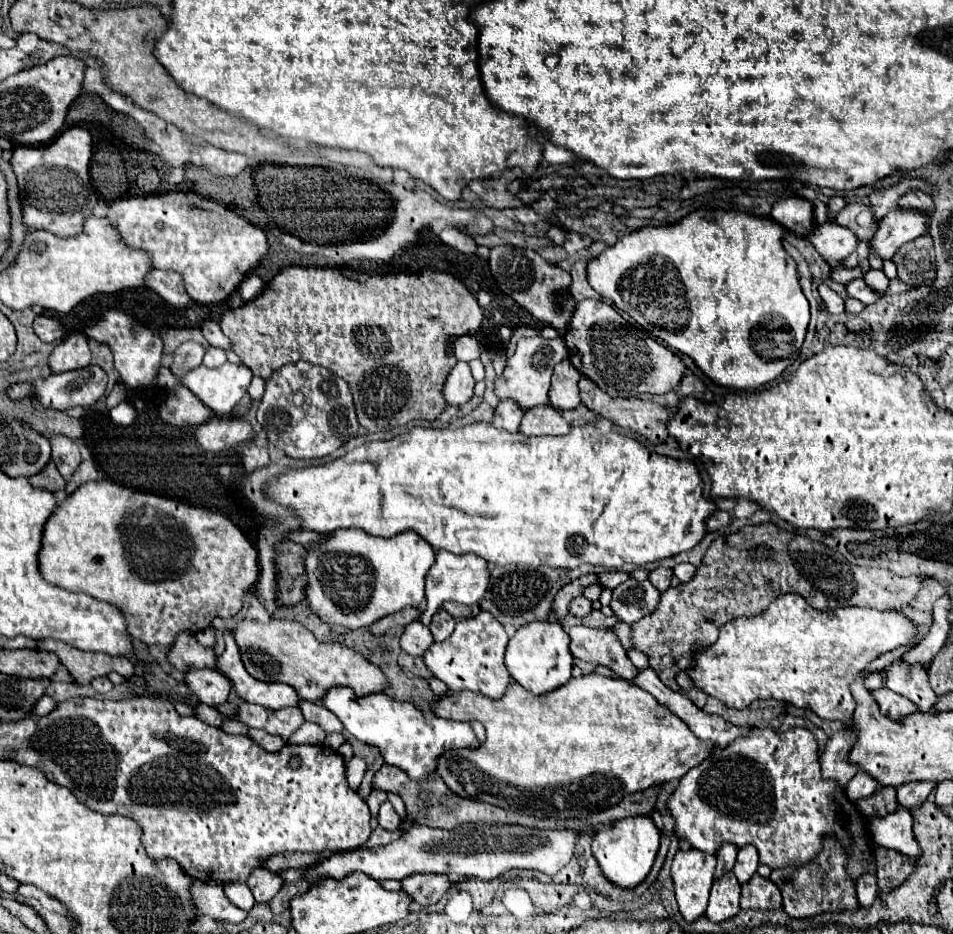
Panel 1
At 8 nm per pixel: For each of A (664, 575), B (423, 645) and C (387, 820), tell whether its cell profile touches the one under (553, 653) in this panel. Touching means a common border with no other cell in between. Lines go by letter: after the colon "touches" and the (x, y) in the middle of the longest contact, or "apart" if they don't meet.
A: apart
B: apart
C: apart

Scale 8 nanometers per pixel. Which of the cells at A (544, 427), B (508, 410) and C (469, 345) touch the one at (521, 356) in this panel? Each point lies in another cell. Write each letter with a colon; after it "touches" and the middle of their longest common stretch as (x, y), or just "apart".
A: touches (536, 406)
B: touches (514, 401)
C: apart

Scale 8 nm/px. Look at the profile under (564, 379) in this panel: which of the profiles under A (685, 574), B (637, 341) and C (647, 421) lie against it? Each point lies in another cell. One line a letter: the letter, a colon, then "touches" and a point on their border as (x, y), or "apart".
A: apart
B: touches (574, 367)
C: touches (578, 390)

